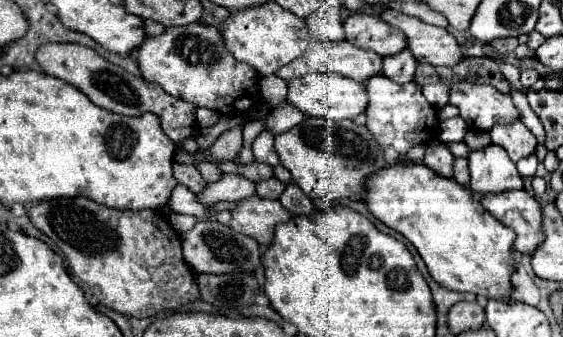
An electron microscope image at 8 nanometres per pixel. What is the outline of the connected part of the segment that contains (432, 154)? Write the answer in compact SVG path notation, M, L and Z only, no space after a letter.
M437 144L437 146L429 148L427 154L425 154L425 158L423 158L423 162L425 162L431 170L441 172L443 176L451 176L453 160L455 160L455 156L453 156L443 144Z

